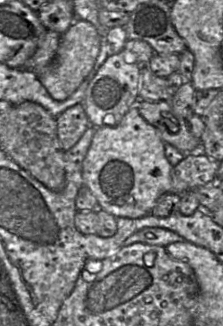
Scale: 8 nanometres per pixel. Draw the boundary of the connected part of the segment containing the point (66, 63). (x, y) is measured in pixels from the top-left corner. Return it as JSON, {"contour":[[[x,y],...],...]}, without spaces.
{"contour":[[[76,19],[61,35],[56,56],[38,79],[50,96],[57,101],[68,99],[91,72],[100,51],[101,39],[96,28],[88,21]]]}

